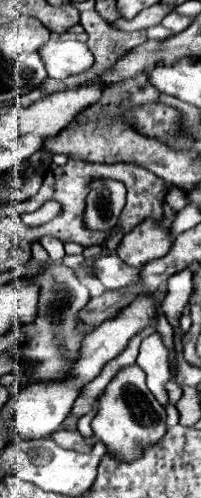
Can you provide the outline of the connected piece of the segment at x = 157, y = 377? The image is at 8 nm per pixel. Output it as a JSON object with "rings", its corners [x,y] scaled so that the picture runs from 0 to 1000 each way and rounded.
{"rings":[[[771,667],[771,671],[751,671],[751,675],[731,675],[731,679],[711,681],[677,721],[677,729],[692,731],[692,735],[711,739],[711,747],[731,751],[731,779],[761,787],[761,795],[771,795],[811,815],[841,807],[811,771],[821,771],[831,763],[851,763],[831,715],[841,715],[841,703],[811,695],[801,675]]]}

